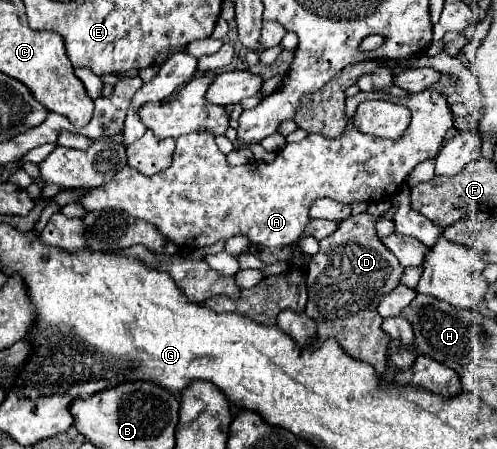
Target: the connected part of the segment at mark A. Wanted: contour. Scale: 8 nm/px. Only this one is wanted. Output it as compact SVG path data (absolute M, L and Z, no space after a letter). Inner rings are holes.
M426 89L416 95L406 95L406 97L392 97L386 93L374 93L374 91L362 93L360 91L358 95L346 99L345 112L348 127L340 137L328 139L324 135L310 133L300 143L286 143L286 147L277 154L272 163L254 161L254 163L246 163L240 167L232 167L232 165L228 165L226 155L216 147L212 133L194 131L190 135L182 135L176 139L174 161L168 169L164 169L152 177L146 177L140 171L136 171L134 167L126 165L118 175L114 175L114 179L110 183L92 189L84 199L80 199L80 203L88 211L106 209L106 207L124 209L132 217L152 223L156 229L162 231L162 235L166 235L176 245L184 245L186 249L208 247L220 239L228 241L232 235L238 235L238 233L246 235L256 245L284 247L284 245L292 245L300 239L306 223L310 221L310 205L312 205L312 201L316 201L320 197L330 197L330 199L344 204L351 204L354 201L370 203L376 199L392 197L420 161L436 157L436 153L440 151L440 145L446 139L446 133L454 125L448 101L446 101L444 93L440 93L438 89ZM377 99L396 101L410 110L410 124L400 139L394 141L394 139L380 139L380 137L364 135L352 125L352 117L356 115L358 105L362 101Z

